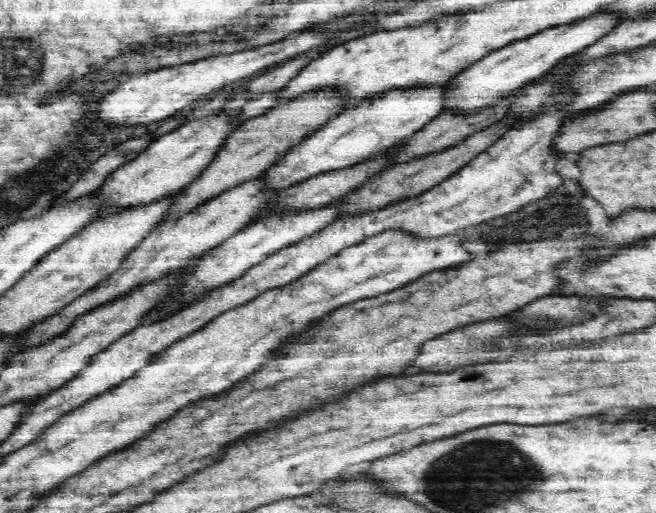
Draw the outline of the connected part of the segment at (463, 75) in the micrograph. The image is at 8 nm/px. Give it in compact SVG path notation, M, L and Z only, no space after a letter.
M592 14L588 18L575 19L574 24L550 27L533 34L528 38L512 42L490 54L480 61L473 62L464 71L453 76L452 88L448 92L445 110L474 114L492 104L500 104L506 94L522 88L534 77L546 74L552 66L567 56L580 52L583 48L606 36L618 24L618 16L612 18L608 14Z

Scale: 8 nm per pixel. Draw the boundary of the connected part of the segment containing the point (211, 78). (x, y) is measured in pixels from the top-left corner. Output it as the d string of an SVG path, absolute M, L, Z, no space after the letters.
M298 32L289 34L280 42L260 45L256 48L244 49L242 52L221 54L217 57L201 58L200 61L187 62L184 65L170 66L170 70L154 70L154 74L138 74L138 78L130 78L122 82L114 92L106 94L104 100L100 100L96 116L106 126L116 124L148 124L163 120L171 116L176 110L182 110L188 104L200 104L202 96L210 92L217 92L226 84L232 84L242 78L252 78L252 74L268 68L272 64L287 61L297 54L302 54L311 48L317 48L320 44L328 42L328 32Z

